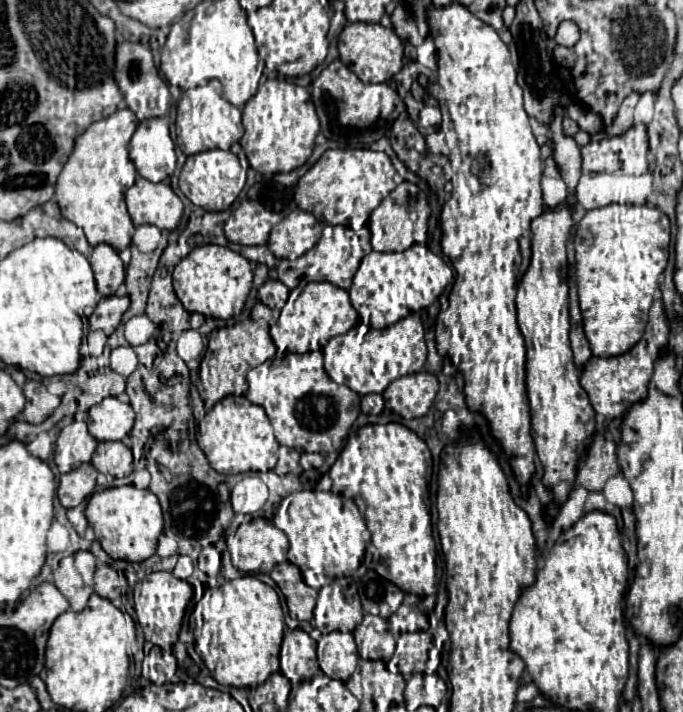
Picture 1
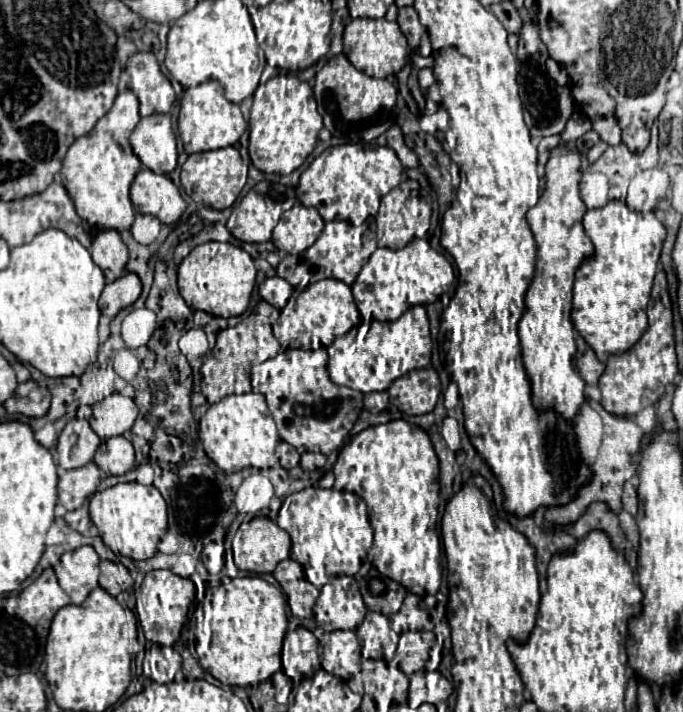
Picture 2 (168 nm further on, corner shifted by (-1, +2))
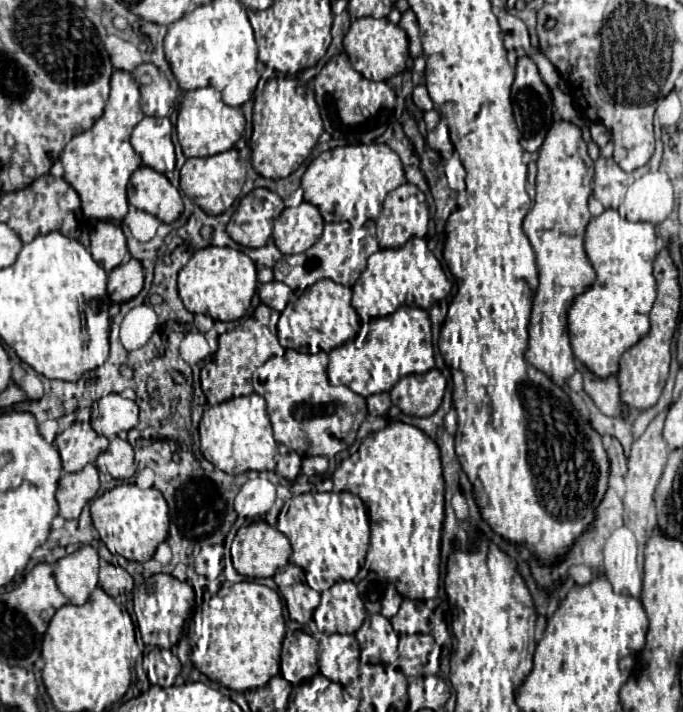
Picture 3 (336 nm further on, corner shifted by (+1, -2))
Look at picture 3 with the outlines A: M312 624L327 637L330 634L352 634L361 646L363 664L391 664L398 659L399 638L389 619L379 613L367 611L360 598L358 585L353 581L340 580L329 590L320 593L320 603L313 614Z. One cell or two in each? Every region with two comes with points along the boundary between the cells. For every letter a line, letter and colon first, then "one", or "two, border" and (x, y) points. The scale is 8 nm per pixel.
A: two, border (369, 612), (364, 617), (363, 623), (354, 632), (354, 635)

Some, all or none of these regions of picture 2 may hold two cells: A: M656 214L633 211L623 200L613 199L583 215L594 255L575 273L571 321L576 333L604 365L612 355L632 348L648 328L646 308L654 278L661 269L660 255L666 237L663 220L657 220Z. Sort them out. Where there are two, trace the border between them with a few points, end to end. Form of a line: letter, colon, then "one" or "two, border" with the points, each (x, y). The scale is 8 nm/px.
A: one

